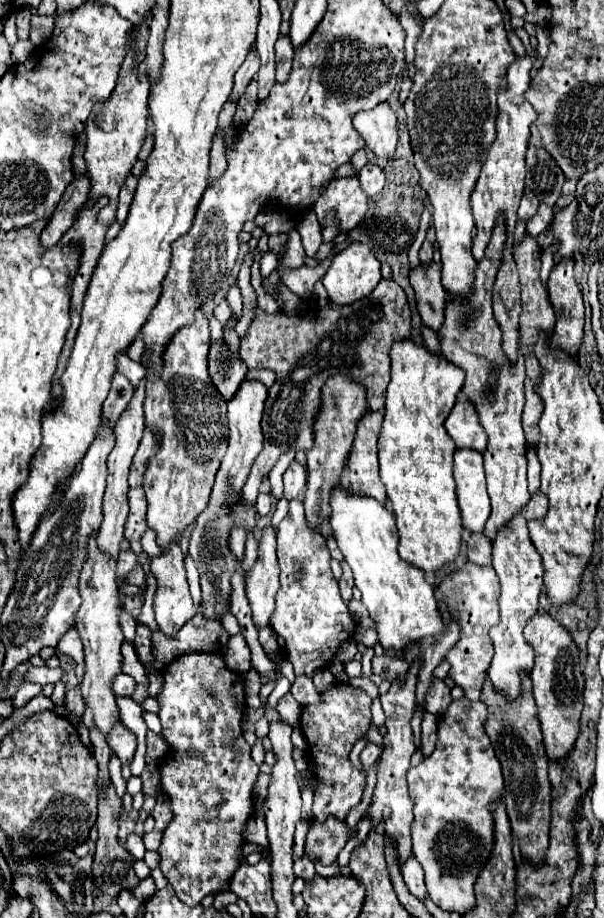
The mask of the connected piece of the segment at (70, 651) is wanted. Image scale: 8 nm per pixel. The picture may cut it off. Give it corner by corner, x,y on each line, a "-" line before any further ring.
74,627
60,639
58,651
70,655
76,661
78,679
82,679
82,675
84,675
84,651
82,651
82,641
80,641
80,637
78,637
78,633
76,633

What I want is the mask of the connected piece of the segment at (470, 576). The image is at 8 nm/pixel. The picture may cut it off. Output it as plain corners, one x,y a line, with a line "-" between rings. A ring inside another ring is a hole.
468,561
458,573
452,573
442,581
440,593
444,597
444,603
446,605
450,603
450,611
454,611
454,615
458,615
458,621
462,625
458,643
446,655
446,661
450,661
450,665
452,665
448,675
456,681
458,687
464,689
466,699
478,701
480,693
482,693
482,685
486,681
486,671
494,657
494,647
492,647
488,631
500,619
498,575
492,567
480,567
480,565
474,565

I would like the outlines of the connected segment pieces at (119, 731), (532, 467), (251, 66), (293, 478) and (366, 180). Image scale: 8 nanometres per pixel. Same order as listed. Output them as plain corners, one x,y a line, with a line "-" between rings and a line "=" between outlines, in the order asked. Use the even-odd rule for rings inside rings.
124,725
114,727
114,733
108,739
108,745
114,749
116,757
122,761
122,765
130,765
136,753
136,737
132,735
130,729
=
530,449
526,457
528,457
528,491
534,495
536,491
540,491
540,463
534,449
=
252,47
250,53
248,53
248,57
246,57
246,61
244,61
244,65
236,71
234,89
232,89
230,97
228,97
232,103
238,103
238,99
244,95
248,83
250,83
252,77
258,73
258,67
260,67
260,59
258,59
258,53
256,53
254,47
=
292,463
286,473
284,473
284,497
288,501
292,499
302,499
304,495
304,489
306,489
306,479
308,479
308,473
306,469
300,465
300,463
=
368,163
368,165
362,167
362,171
360,171
360,175
358,175
358,181
360,181
360,185
362,185
362,189
366,191
368,197
376,197
376,195
382,193
382,189
384,189
386,175
384,175
382,167

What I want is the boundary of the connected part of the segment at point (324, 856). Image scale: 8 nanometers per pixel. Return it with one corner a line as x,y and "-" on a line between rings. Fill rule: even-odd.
326,817
326,821
310,821
310,829
306,835
306,857
318,859
322,865
332,865
338,853
344,849
348,839
356,837
358,827
348,827
346,821
336,817

